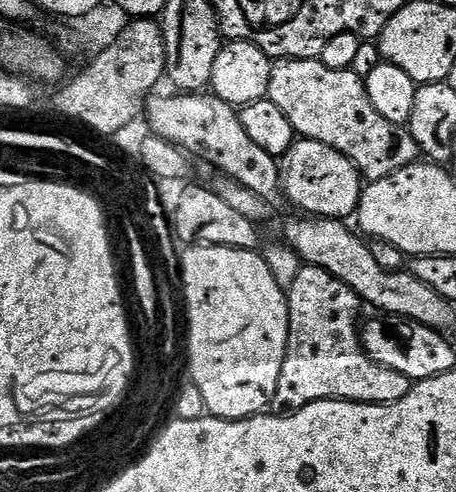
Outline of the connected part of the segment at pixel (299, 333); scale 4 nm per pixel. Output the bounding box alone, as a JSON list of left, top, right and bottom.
[274,264,410,408]

